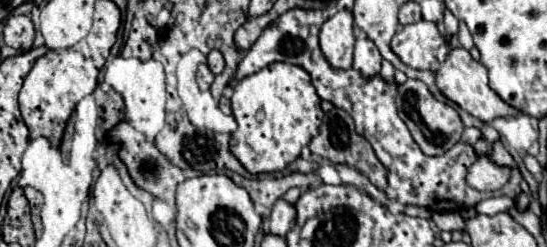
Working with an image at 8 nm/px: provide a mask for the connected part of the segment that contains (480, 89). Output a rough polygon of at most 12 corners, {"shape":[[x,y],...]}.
{"shape":[[451,49],[437,87],[461,109],[491,123],[519,111],[487,81],[487,67]]}

